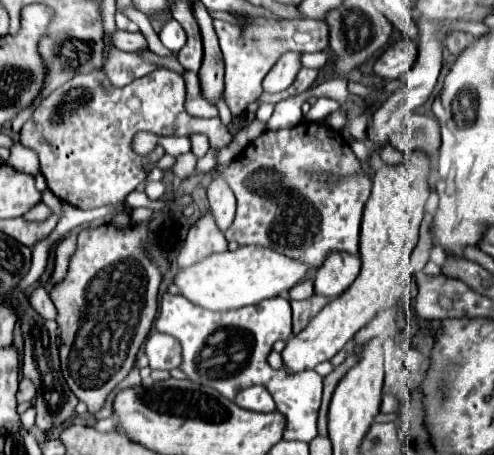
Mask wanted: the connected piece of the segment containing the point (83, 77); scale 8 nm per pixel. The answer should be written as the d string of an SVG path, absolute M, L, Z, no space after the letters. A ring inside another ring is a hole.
M96 68L88 74L76 74L64 86L56 88L50 96L46 96L38 108L34 110L32 118L22 126L20 142L32 150L36 150L38 158L42 160L42 174L46 178L48 188L66 204L76 206L80 210L90 210L92 206L112 206L122 204L126 196L136 190L140 182L146 180L146 166L158 162L164 152L154 152L152 158L140 158L130 150L130 138L136 132L154 132L160 136L190 136L190 134L206 134L210 138L212 148L224 148L232 134L226 126L222 126L220 118L192 118L184 110L186 100L186 86L184 78L172 70L156 70L144 78L138 78L122 88L114 88L104 70Z

